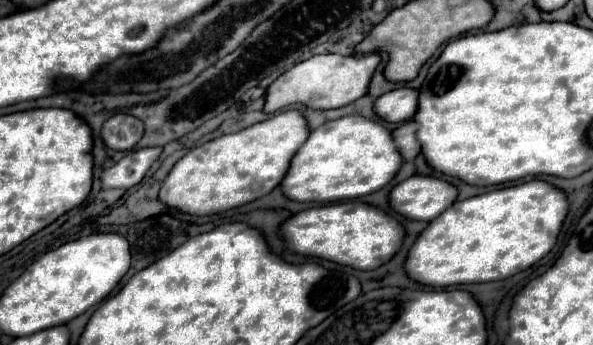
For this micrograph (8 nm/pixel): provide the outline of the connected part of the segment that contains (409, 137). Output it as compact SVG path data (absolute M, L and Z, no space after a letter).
M406 122L392 132L392 136L396 136L396 144L400 144L400 152L404 152L404 162L412 162L420 154L420 144L414 132L416 132L414 122Z

